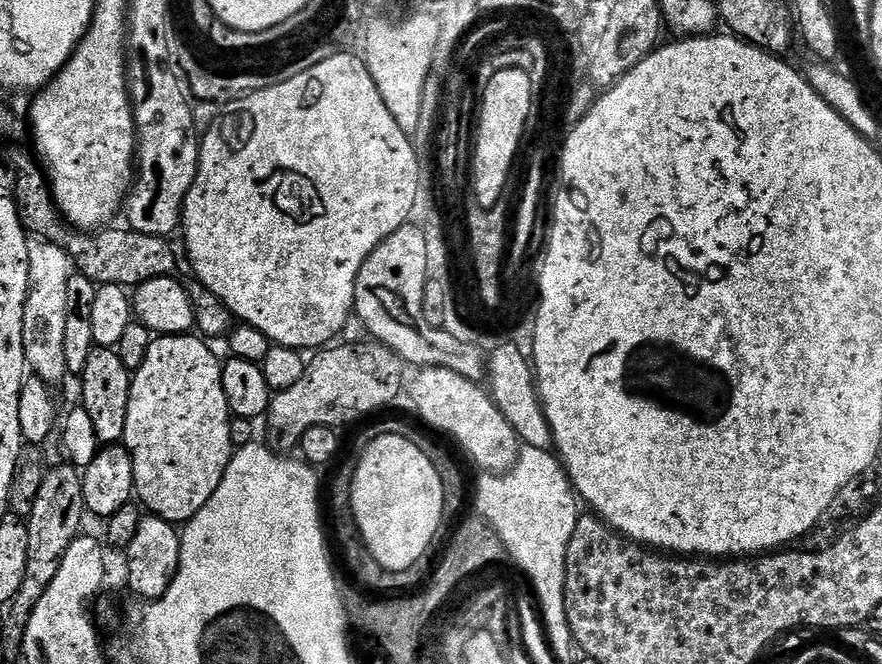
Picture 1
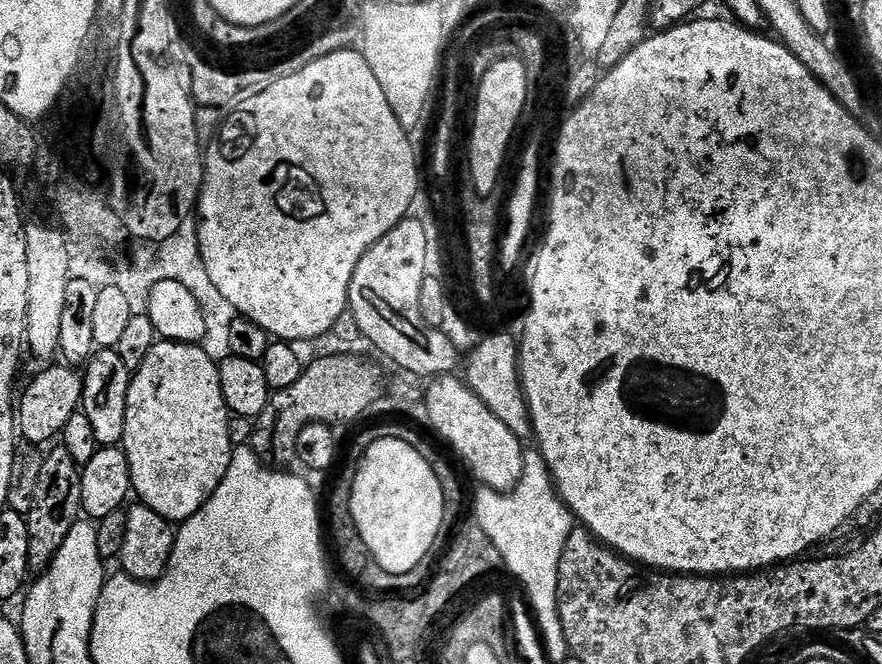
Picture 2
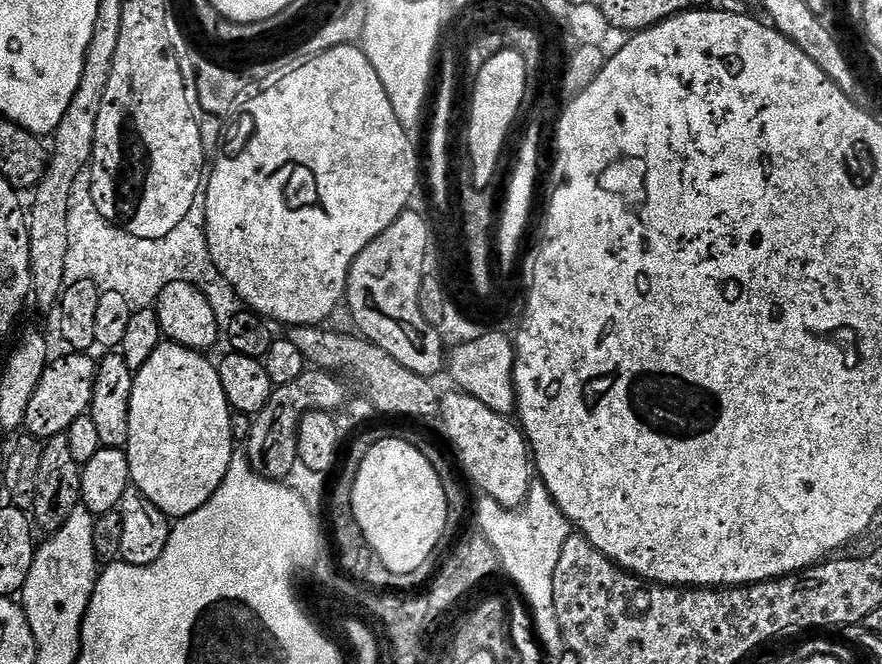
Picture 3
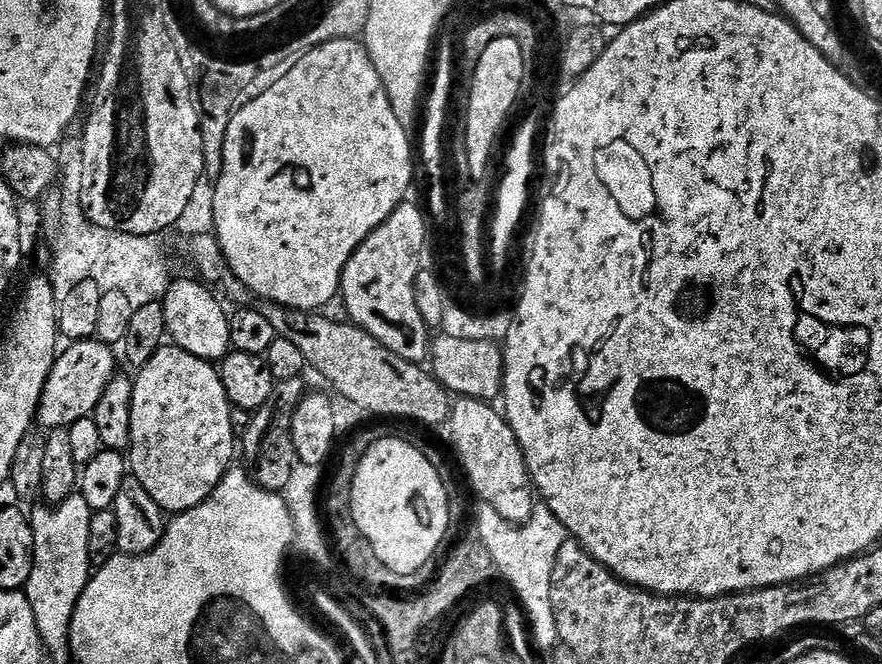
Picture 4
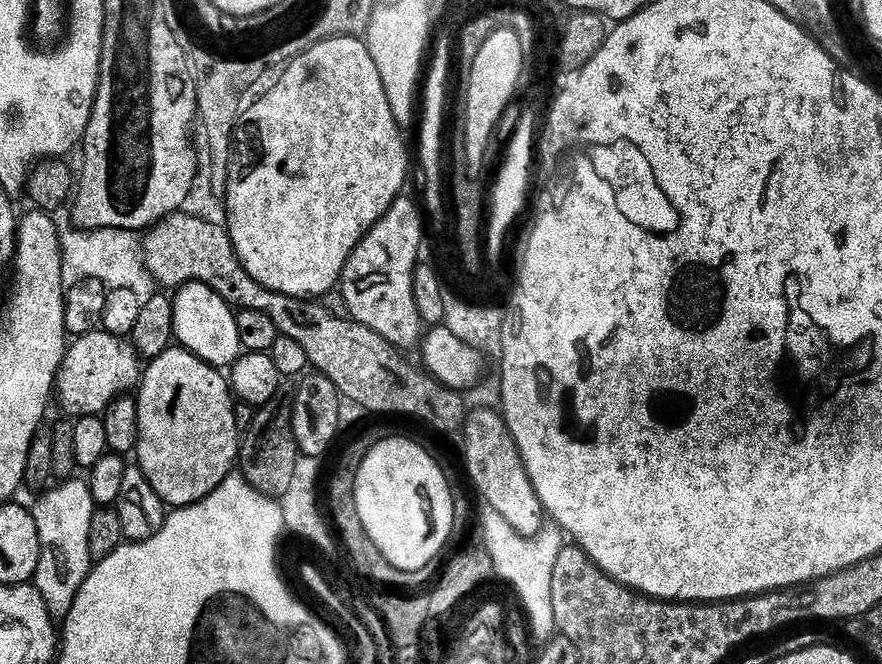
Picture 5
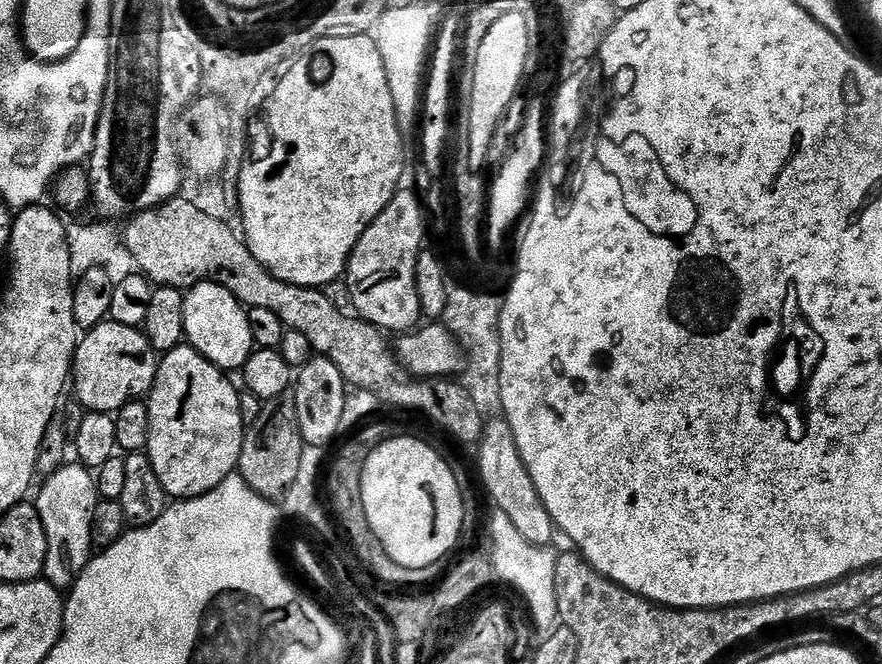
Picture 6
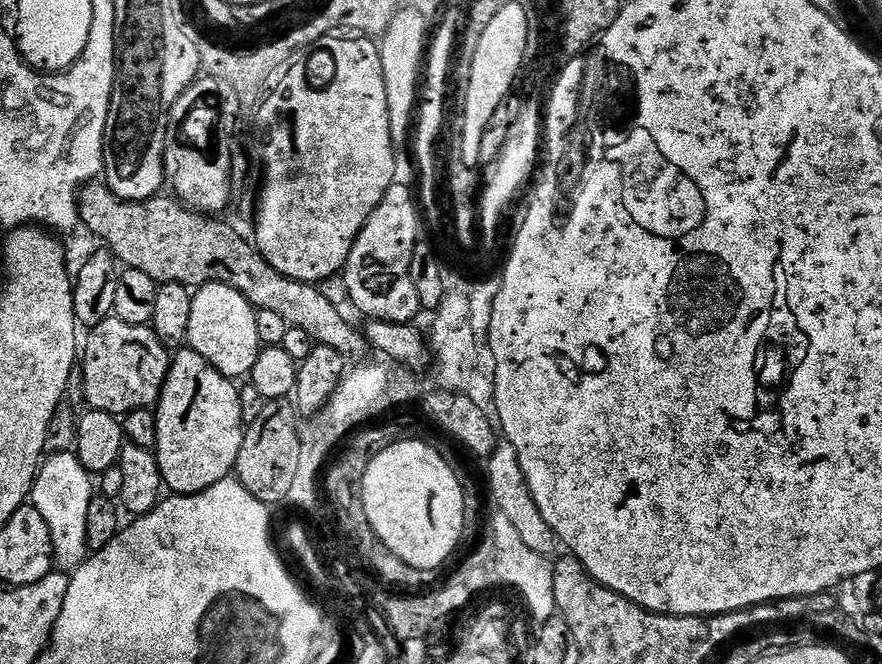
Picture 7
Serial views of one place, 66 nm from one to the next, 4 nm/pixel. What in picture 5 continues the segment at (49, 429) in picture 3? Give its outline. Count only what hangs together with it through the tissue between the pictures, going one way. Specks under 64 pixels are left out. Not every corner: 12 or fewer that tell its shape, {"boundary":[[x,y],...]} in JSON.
{"boundary":[[121,337],[69,343],[54,393],[69,417],[100,416],[121,395]]}

